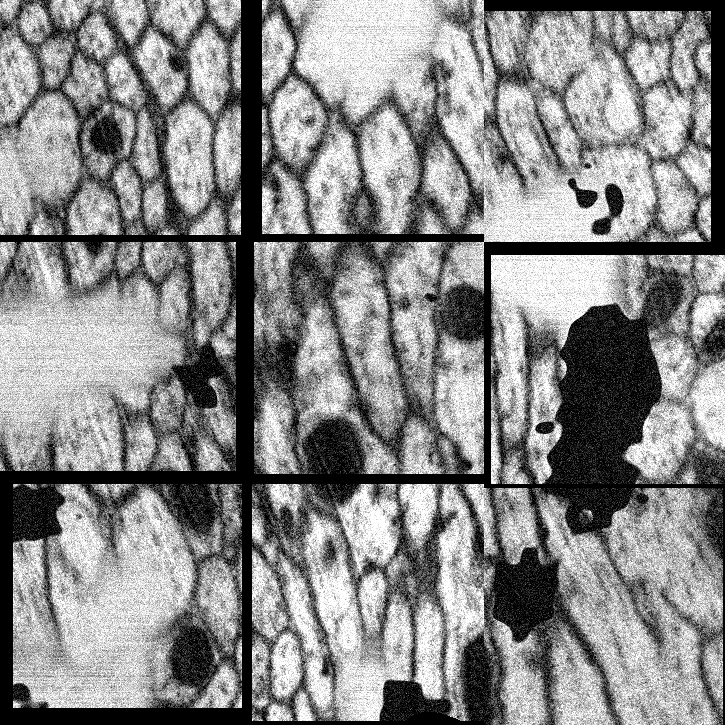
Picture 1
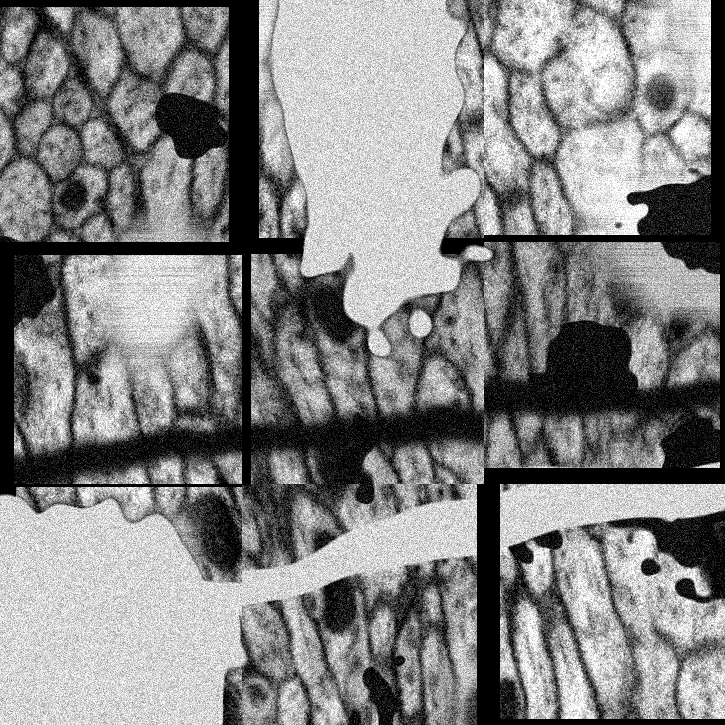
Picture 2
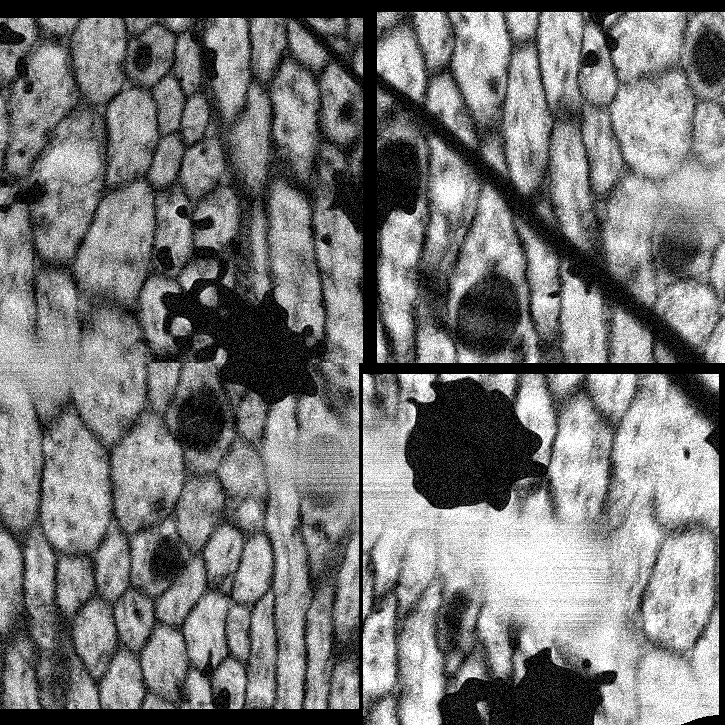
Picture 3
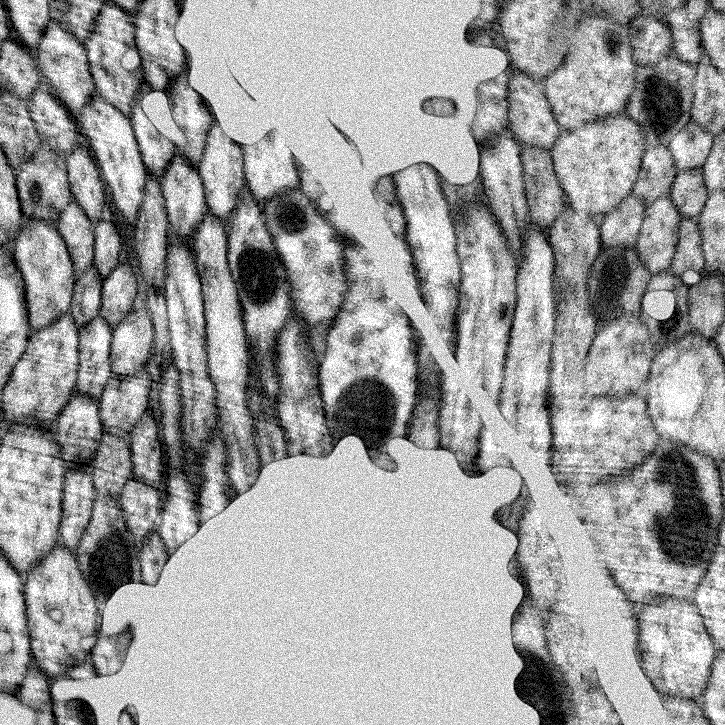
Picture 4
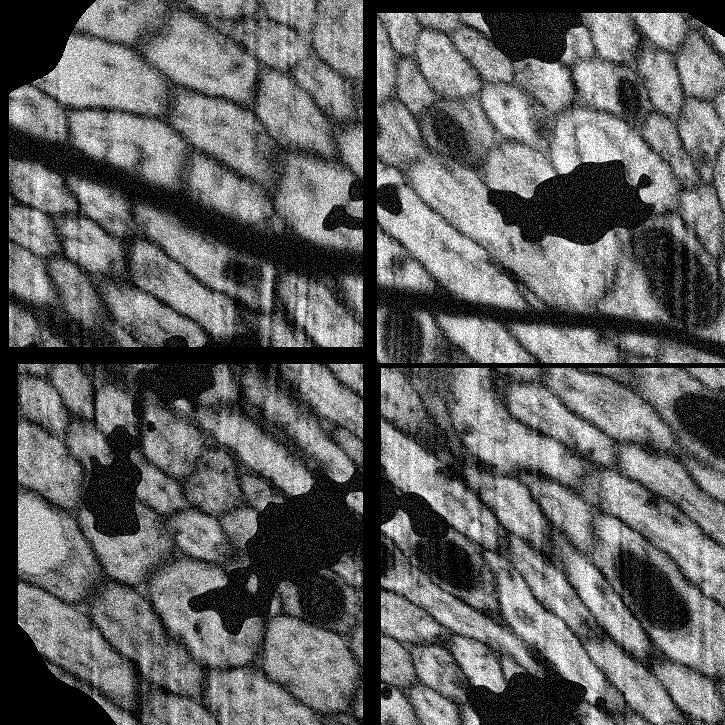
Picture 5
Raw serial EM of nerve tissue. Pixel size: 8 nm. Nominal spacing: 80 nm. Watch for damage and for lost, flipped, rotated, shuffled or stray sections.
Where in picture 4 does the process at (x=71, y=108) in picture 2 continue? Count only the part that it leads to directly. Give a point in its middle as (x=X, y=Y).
(x=16, y=69)

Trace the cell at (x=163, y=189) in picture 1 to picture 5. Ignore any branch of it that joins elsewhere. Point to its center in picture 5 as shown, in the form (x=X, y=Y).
(x=74, y=386)

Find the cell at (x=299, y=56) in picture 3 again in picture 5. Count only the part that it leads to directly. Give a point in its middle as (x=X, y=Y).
(x=35, y=185)

